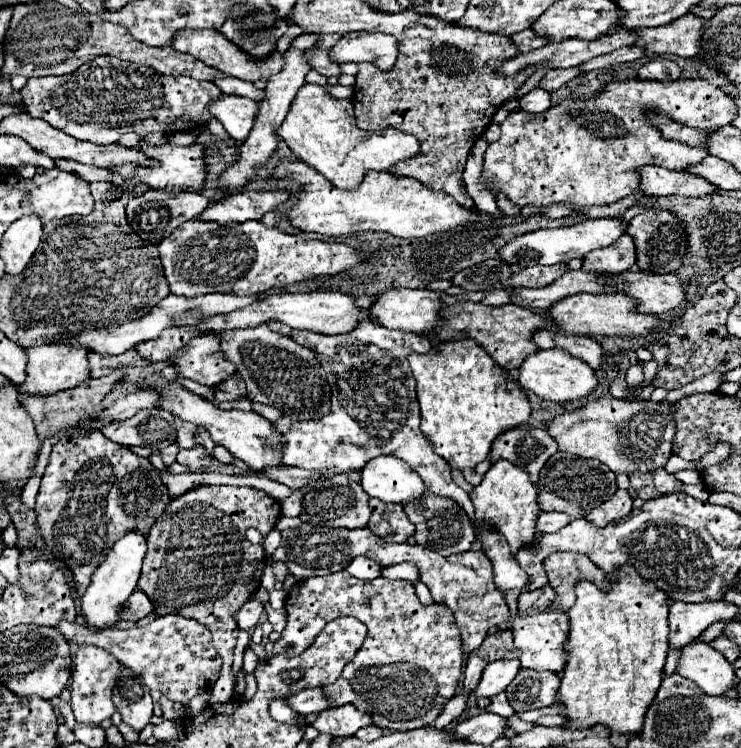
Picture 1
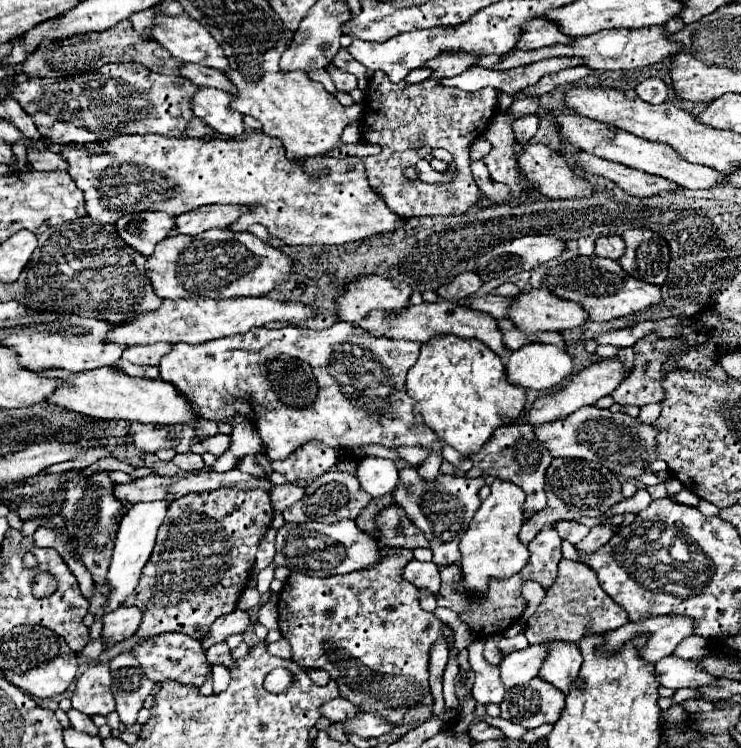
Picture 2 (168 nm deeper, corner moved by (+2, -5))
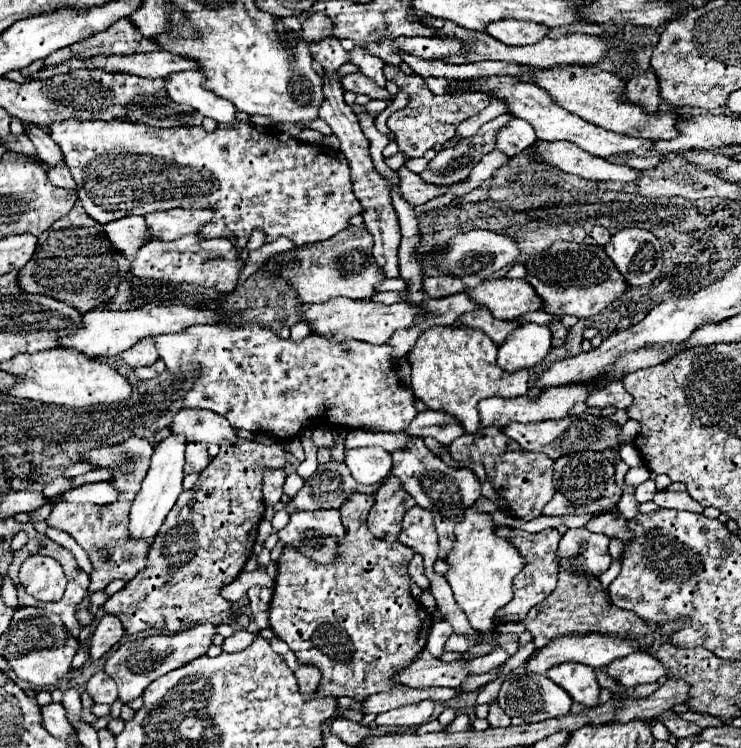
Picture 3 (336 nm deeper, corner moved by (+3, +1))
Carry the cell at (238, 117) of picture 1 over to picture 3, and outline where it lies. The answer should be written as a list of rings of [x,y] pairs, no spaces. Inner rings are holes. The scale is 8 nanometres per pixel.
[[[194,70],[176,72],[172,76],[166,76],[166,92],[174,102],[186,104],[196,112],[200,112],[202,116],[214,118],[222,126],[234,122],[234,112],[236,112],[234,104],[206,90],[202,82],[204,76],[200,72]]]

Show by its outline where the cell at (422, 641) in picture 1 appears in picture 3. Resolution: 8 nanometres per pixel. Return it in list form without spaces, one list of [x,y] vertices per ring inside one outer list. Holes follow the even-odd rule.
[[[352,492],[346,496],[340,516],[346,530],[346,538],[338,544],[338,556],[330,564],[318,564],[300,554],[294,546],[284,546],[278,560],[278,574],[274,580],[274,594],[270,600],[270,628],[284,640],[296,654],[300,664],[316,666],[322,674],[318,694],[322,696],[348,696],[364,700],[376,692],[388,692],[398,684],[390,684],[394,672],[412,664],[412,660],[426,646],[430,630],[430,614],[410,594],[408,564],[414,556],[402,542],[384,542],[374,538],[366,526],[368,510],[374,506],[374,494]]]

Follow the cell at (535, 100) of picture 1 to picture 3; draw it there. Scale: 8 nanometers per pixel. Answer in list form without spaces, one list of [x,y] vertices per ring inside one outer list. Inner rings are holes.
[[[512,118],[504,128],[498,130],[496,134],[496,148],[504,152],[508,158],[520,154],[522,150],[530,148],[536,140],[534,128],[520,118]]]

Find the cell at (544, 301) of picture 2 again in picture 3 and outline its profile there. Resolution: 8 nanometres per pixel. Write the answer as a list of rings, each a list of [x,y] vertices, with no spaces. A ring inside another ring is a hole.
[[[490,278],[474,288],[466,288],[470,300],[482,304],[498,320],[510,320],[530,310],[540,310],[538,296],[526,280]]]

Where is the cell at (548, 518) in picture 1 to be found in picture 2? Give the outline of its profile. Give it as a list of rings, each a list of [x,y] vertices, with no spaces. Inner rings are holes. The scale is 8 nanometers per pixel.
[[[561,520],[557,522],[557,532],[563,540],[569,540],[571,544],[577,544],[581,538],[585,538],[589,534],[589,528],[579,524],[579,522],[569,522],[569,520]]]

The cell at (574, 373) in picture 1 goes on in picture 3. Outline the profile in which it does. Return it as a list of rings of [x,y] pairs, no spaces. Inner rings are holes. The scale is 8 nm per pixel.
[[[524,322],[498,346],[498,366],[508,372],[518,368],[534,368],[550,352],[552,334],[546,326]]]

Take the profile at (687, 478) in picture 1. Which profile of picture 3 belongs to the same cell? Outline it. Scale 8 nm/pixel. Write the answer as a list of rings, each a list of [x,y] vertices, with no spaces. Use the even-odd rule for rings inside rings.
[[[622,446],[619,450],[620,458],[630,467],[637,467],[643,464],[636,447]]]

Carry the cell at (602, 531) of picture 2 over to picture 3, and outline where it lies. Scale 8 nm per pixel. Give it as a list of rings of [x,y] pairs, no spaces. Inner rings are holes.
[[[586,528],[568,530],[560,538],[558,562],[570,574],[582,574],[588,578],[598,578],[612,564],[608,554],[608,536],[588,532]]]

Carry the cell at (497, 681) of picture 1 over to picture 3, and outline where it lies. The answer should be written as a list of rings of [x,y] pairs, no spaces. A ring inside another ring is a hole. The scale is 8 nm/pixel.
[[[594,632],[586,634],[586,636],[564,636],[562,640],[550,640],[550,644],[540,648],[538,654],[524,664],[524,668],[528,672],[536,672],[536,674],[542,674],[542,672],[546,672],[558,664],[564,664],[564,662],[580,662],[580,664],[588,664],[588,666],[596,668],[596,666],[610,664],[616,658],[628,656],[634,650],[638,650],[638,640],[630,640],[630,638],[620,640],[614,636],[598,636]]]

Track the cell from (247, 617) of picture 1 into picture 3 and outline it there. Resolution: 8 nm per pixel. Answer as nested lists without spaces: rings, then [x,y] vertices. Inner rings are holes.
[[[196,624],[178,634],[160,634],[160,636],[126,642],[112,652],[112,656],[108,658],[104,666],[104,672],[118,684],[118,694],[120,694],[122,704],[128,704],[130,700],[138,698],[146,690],[146,686],[154,682],[158,676],[164,676],[174,668],[182,668],[188,662],[206,654],[206,650],[212,644],[210,640],[214,632],[216,632],[214,624]]]

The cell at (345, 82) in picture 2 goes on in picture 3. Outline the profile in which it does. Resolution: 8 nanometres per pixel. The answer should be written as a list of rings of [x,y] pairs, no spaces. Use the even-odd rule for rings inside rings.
[[[346,74],[342,78],[342,86],[354,94],[366,94],[370,100],[390,100],[390,94],[386,88],[380,88],[374,80],[366,78],[364,74]]]

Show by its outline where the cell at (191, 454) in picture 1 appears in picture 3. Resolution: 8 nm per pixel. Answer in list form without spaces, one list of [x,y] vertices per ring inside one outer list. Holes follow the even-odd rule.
[[[186,450],[186,474],[200,474],[210,464],[210,456],[206,450]]]

